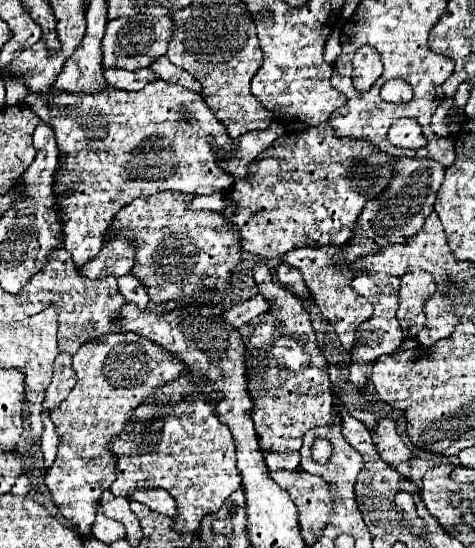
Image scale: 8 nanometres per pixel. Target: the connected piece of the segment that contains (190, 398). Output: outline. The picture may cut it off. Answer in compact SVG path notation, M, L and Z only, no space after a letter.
M182 374L172 380L172 384L166 384L152 400L146 400L134 416L140 424L116 440L120 472L110 488L114 496L128 496L134 488L160 486L176 496L180 516L174 520L200 524L202 516L216 512L224 500L240 488L242 480L236 468L232 434L212 412L208 398L192 384L190 374Z

